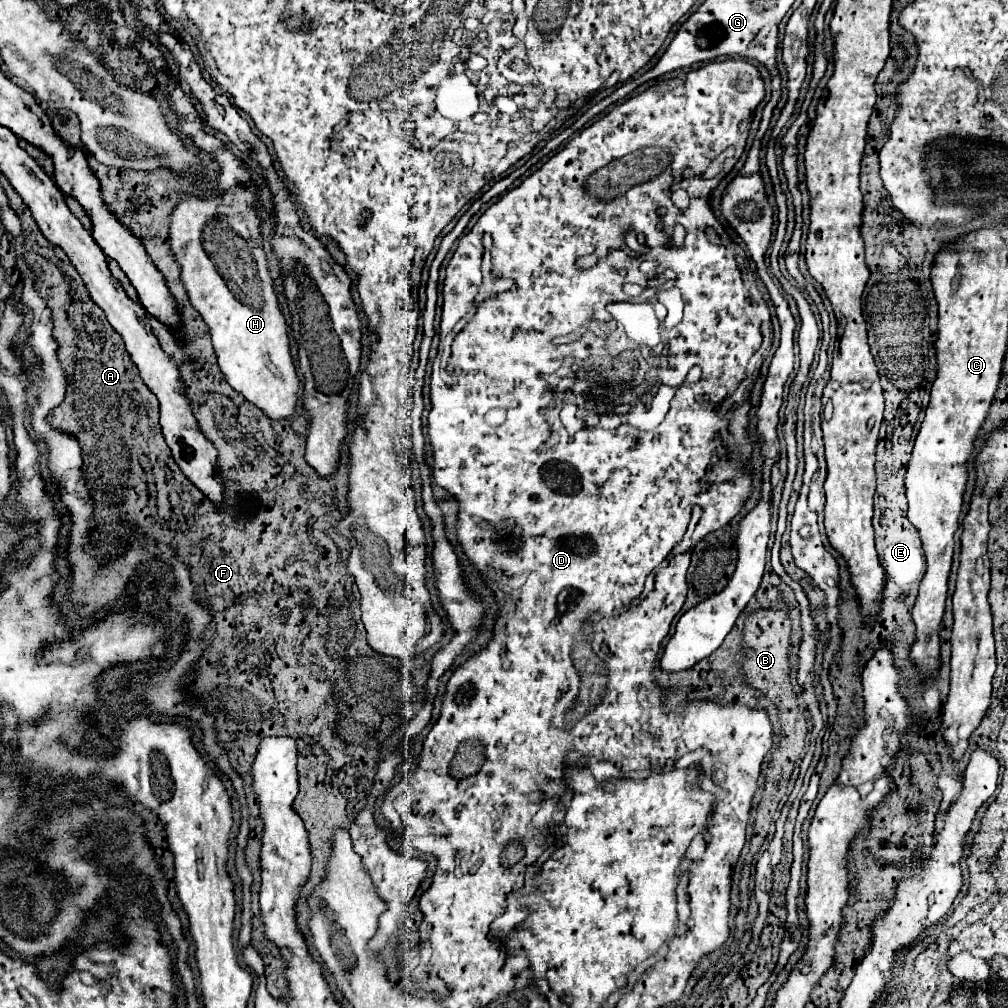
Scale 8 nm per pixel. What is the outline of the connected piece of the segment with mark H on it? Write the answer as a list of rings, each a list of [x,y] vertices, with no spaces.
[[[220,146],[214,156],[220,164],[218,182],[224,194],[214,196],[212,190],[202,198],[180,194],[180,204],[170,216],[172,250],[182,266],[182,282],[190,302],[210,328],[218,364],[228,384],[270,418],[292,420],[300,380],[290,356],[290,328],[280,310],[258,230],[262,218],[254,204],[256,194],[244,188],[250,174],[236,154]]]

